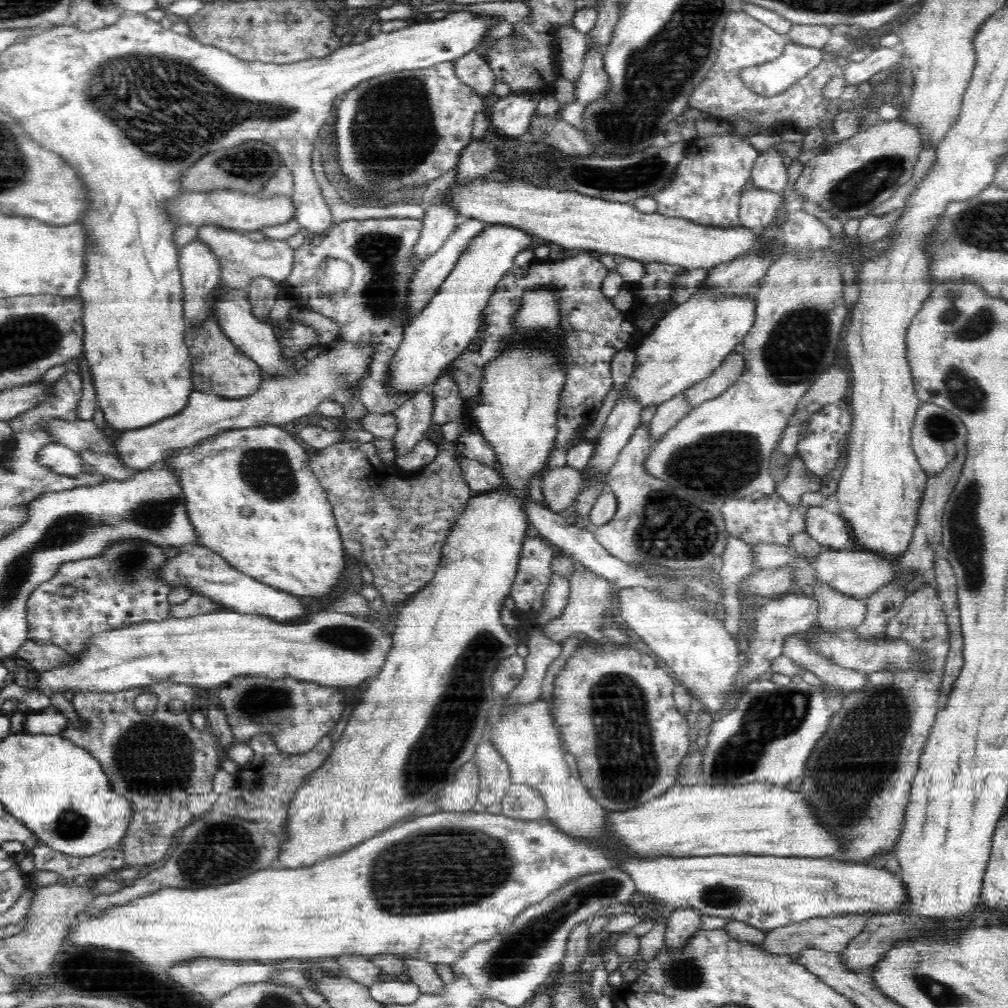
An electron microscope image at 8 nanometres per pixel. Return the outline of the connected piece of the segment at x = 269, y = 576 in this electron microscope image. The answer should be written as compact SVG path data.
M270 425L220 431L194 446L176 449L162 462L169 464L180 480L200 545L220 554L239 572L280 591L320 598L338 586L346 562L333 506L310 468L306 449L294 440L289 427Z

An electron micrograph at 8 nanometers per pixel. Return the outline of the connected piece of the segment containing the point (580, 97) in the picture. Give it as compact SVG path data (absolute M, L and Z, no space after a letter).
M587 50L583 70L575 86L575 96L580 103L592 103L607 96L611 83L603 68L601 50Z

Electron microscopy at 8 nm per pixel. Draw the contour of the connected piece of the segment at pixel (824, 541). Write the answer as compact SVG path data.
M821 505L805 508L805 531L820 545L846 549L852 538L850 522L841 514L828 512Z

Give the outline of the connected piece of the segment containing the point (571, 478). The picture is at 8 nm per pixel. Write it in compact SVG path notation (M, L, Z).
M568 465L554 468L543 475L541 485L547 506L560 513L575 504L584 486L583 473Z

